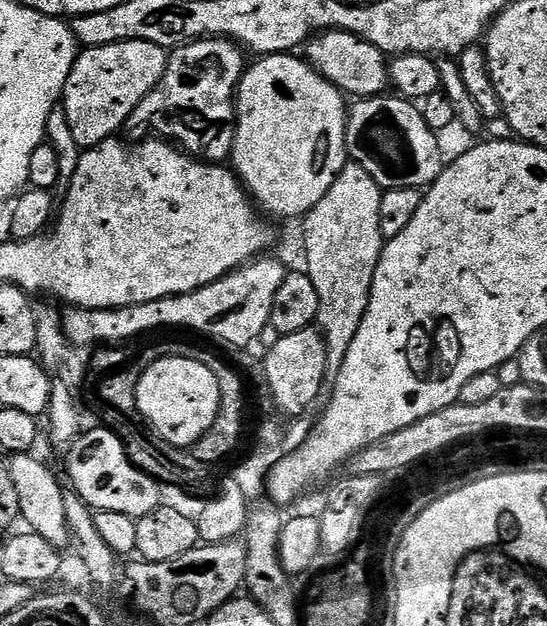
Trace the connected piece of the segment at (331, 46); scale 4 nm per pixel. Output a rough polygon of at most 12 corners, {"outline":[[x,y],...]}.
{"outline":[[341,30],[307,43],[307,61],[353,99],[390,86],[374,44]]}

